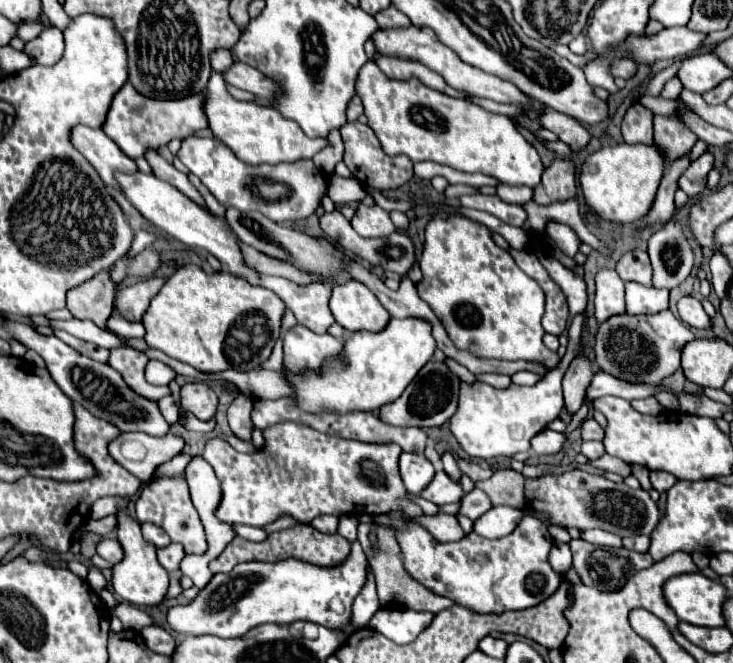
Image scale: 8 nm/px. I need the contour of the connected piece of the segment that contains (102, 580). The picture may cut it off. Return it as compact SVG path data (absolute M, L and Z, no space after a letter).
M89 570L86 581L96 593L108 587L108 581L99 570Z

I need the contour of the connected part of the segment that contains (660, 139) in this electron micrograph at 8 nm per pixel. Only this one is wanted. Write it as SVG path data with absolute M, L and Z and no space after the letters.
M654 115L654 143L668 161L688 153L696 141L696 133L678 115Z

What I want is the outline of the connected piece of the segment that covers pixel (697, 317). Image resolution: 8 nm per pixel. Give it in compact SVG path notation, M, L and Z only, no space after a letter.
M682 297L678 301L678 313L680 313L680 319L690 327L696 327L696 329L710 327L710 317L704 313L700 301L694 297Z

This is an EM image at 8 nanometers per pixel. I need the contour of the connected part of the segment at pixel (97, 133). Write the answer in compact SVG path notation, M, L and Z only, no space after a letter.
M76 125L70 131L70 143L74 145L74 149L78 149L78 153L82 153L88 159L88 163L96 169L102 181L114 189L118 189L118 185L114 185L114 171L138 171L136 163L130 157L126 157L118 149L118 145L114 145L114 141L110 141L110 137L102 133L102 129Z

